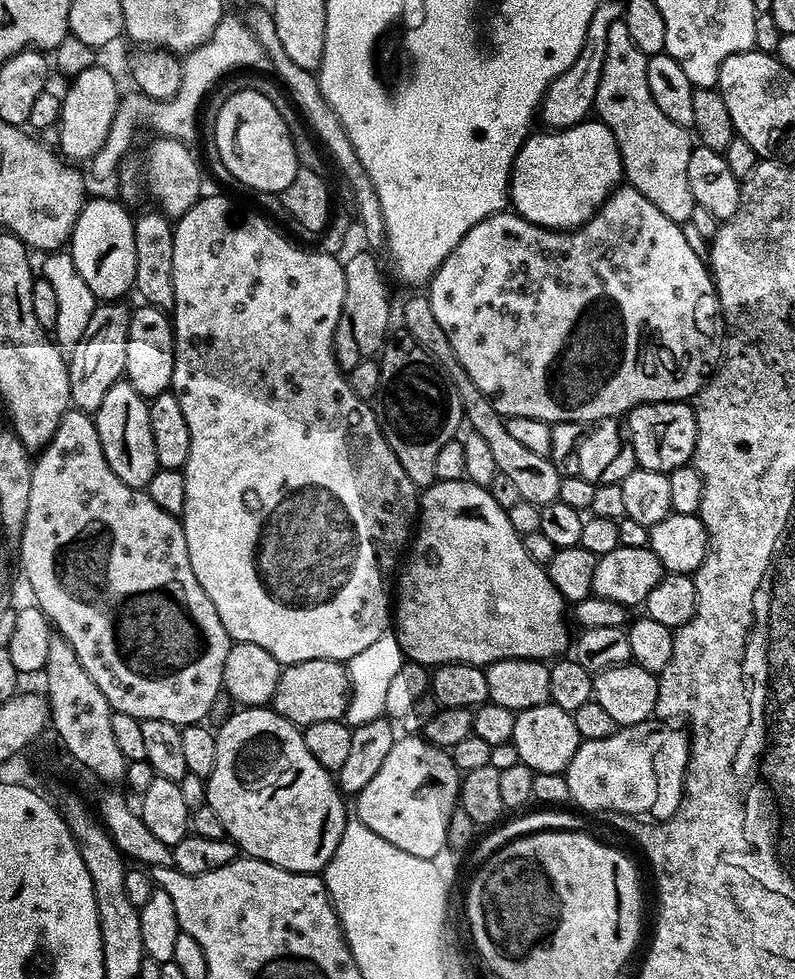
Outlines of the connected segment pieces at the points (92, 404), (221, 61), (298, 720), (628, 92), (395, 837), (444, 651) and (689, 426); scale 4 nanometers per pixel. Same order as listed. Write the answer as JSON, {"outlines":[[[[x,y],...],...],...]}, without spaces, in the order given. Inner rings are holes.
{"outlines":[[[[100,302],[82,330],[82,338],[73,344],[67,357],[68,381],[70,382],[71,407],[78,412],[94,414],[102,406],[110,386],[124,376],[126,366],[126,342],[130,334],[132,312],[124,302]],[[72,355],[72,356],[71,356]]],[[[225,14],[221,16],[210,39],[183,57],[184,81],[178,90],[178,94],[174,94],[172,100],[157,102],[148,96],[139,94],[125,95],[121,99],[120,105],[116,107],[114,122],[110,126],[110,134],[106,134],[106,142],[102,142],[102,150],[98,150],[98,154],[92,157],[90,161],[93,174],[98,179],[104,180],[112,171],[115,173],[121,167],[120,159],[123,158],[124,151],[128,148],[128,124],[136,124],[139,120],[152,120],[152,124],[157,128],[157,133],[160,136],[168,136],[171,140],[192,142],[192,139],[196,136],[196,103],[227,72],[232,72],[235,68],[252,68],[255,64],[260,63],[263,65],[265,60],[264,48],[258,46],[254,34],[250,34],[250,30],[244,25],[243,19],[239,15]]],[[[311,660],[287,665],[278,678],[270,707],[291,724],[307,726],[314,722],[344,720],[348,708],[348,696],[352,687],[348,681],[347,667],[338,660]]],[[[623,19],[615,20],[606,34],[606,62],[602,66],[602,82],[598,82],[595,115],[601,124],[607,126],[614,134],[620,151],[620,161],[624,167],[623,179],[629,185],[650,198],[666,218],[684,226],[691,221],[692,211],[697,208],[694,194],[690,194],[690,154],[694,147],[694,136],[689,129],[678,126],[678,122],[670,122],[650,95],[650,82],[646,82],[646,66],[648,57],[634,46],[634,38],[630,38],[630,30],[626,30]]],[[[416,734],[401,735],[390,754],[386,754],[378,774],[370,778],[362,791],[355,793],[355,819],[370,826],[378,838],[386,838],[390,846],[398,846],[398,850],[406,850],[406,854],[414,854],[414,858],[436,860],[439,852],[448,844],[448,827],[452,812],[458,808],[461,779],[462,773],[456,769],[451,755],[445,749],[434,747],[429,740]]],[[[466,478],[462,480],[437,480],[429,488],[423,489],[418,500],[418,527],[410,540],[412,553],[408,561],[399,569],[400,585],[394,588],[394,635],[400,643],[405,657],[413,664],[425,666],[439,666],[441,664],[474,664],[487,666],[499,660],[542,660],[547,661],[548,656],[556,658],[561,655],[564,647],[569,647],[568,624],[564,621],[564,595],[550,582],[545,565],[534,562],[530,554],[526,554],[526,546],[520,535],[510,526],[510,518],[506,509],[498,506],[494,498],[490,498],[487,487],[472,484]]],[[[659,400],[653,404],[640,404],[627,413],[626,435],[639,467],[670,473],[692,459],[696,449],[696,409],[691,403],[682,400]]]]}

